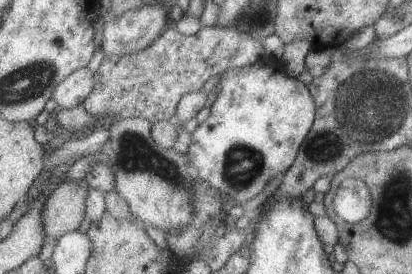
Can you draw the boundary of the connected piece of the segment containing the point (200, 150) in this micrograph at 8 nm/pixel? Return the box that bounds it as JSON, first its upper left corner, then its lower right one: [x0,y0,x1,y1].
[187,55,316,205]

